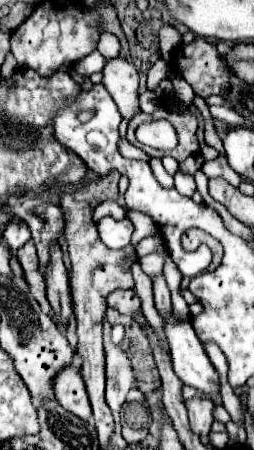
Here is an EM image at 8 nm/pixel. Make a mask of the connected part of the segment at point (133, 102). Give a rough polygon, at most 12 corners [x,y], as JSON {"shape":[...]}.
{"shape":[[110,59],[102,85],[122,119],[138,115],[138,73],[126,59]]}

